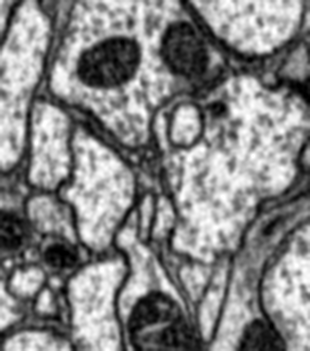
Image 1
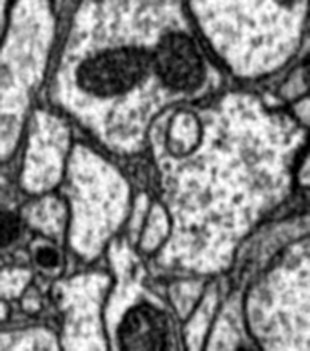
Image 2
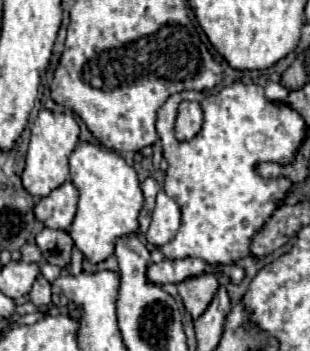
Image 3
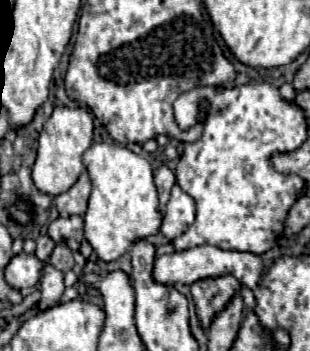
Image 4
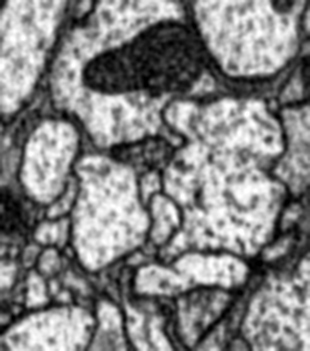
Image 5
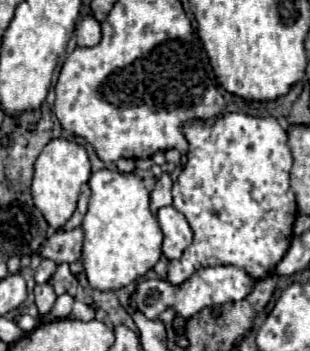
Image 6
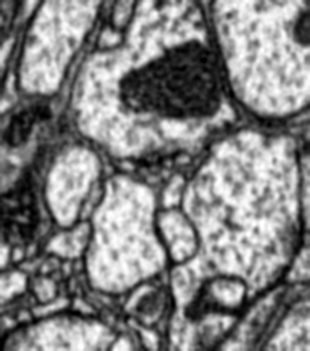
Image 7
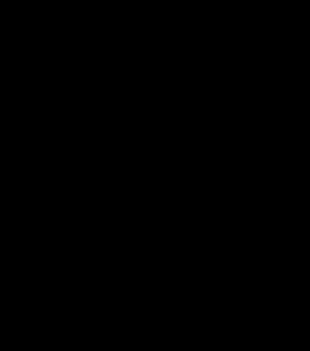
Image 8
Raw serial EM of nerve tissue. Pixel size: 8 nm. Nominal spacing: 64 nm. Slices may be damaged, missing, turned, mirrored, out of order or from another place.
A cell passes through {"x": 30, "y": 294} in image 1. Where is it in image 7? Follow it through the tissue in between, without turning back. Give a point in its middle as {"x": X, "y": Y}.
{"x": 4, "y": 289}

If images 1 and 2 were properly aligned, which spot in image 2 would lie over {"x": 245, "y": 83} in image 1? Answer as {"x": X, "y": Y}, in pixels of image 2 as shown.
{"x": 243, "y": 96}

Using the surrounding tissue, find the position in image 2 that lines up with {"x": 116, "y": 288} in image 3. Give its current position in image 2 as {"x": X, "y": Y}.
{"x": 105, "y": 295}

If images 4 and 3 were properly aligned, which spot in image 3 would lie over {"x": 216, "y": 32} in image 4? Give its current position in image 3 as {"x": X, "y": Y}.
{"x": 202, "y": 39}

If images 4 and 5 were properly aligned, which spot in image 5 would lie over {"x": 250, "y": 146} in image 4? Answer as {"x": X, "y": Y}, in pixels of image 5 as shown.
{"x": 236, "y": 153}

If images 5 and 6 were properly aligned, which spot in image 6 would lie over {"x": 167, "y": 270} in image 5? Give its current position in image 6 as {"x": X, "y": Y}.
{"x": 180, "y": 284}

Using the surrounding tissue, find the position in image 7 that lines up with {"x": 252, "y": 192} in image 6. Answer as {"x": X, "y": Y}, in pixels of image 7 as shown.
{"x": 260, "y": 202}

